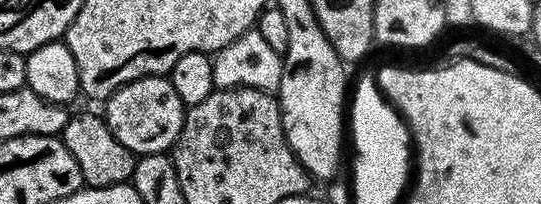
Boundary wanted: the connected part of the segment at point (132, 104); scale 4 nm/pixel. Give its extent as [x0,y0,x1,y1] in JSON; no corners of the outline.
[106,79,185,154]

